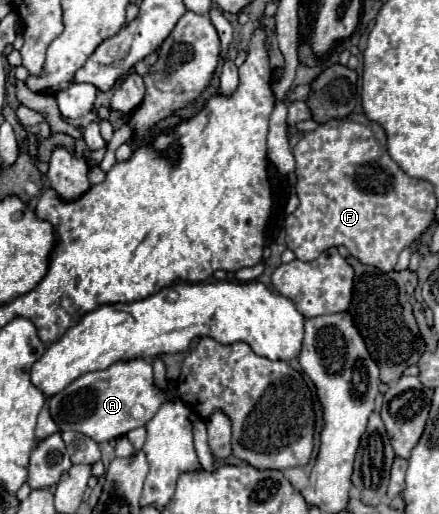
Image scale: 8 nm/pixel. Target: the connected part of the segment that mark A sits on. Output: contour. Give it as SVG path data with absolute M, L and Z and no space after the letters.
M136 358L130 362L116 362L106 370L88 372L66 386L60 394L50 398L50 414L58 424L60 432L76 430L90 436L96 442L110 442L120 436L126 436L132 428L144 426L176 390L168 384L168 390L162 392L154 388L152 364L148 360Z

